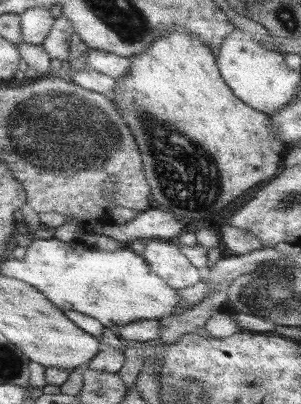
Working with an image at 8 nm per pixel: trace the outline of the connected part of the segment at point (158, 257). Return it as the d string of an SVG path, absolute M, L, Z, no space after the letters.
M147 241L141 256L149 269L173 289L191 287L200 280L198 269L187 261L174 241Z

